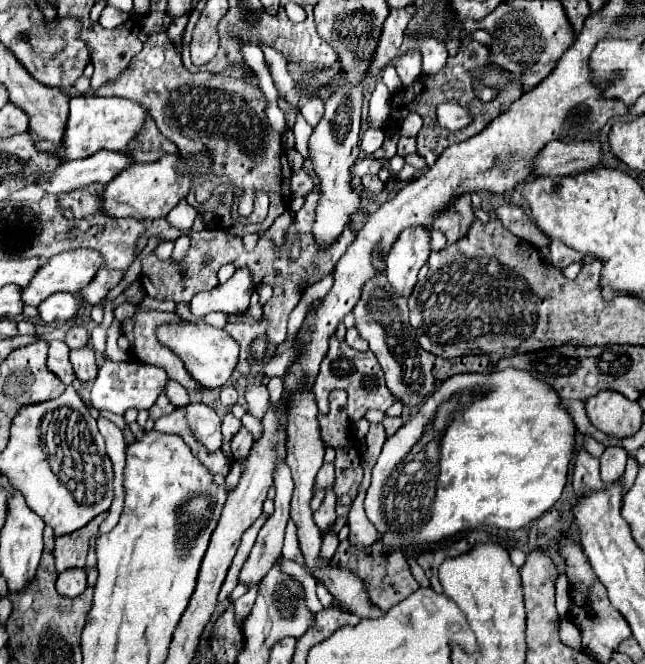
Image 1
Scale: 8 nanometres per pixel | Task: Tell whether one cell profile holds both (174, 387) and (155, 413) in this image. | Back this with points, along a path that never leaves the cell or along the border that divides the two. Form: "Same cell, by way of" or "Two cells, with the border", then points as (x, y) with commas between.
Two cells, with the border (164, 392), (166, 396), (168, 396), (168, 398), (170, 399), (171, 403), (177, 409)

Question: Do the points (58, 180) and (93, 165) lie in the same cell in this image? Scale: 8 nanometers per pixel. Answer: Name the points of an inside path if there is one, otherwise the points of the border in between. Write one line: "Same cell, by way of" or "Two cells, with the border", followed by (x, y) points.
Same cell, by way of (67, 173)

